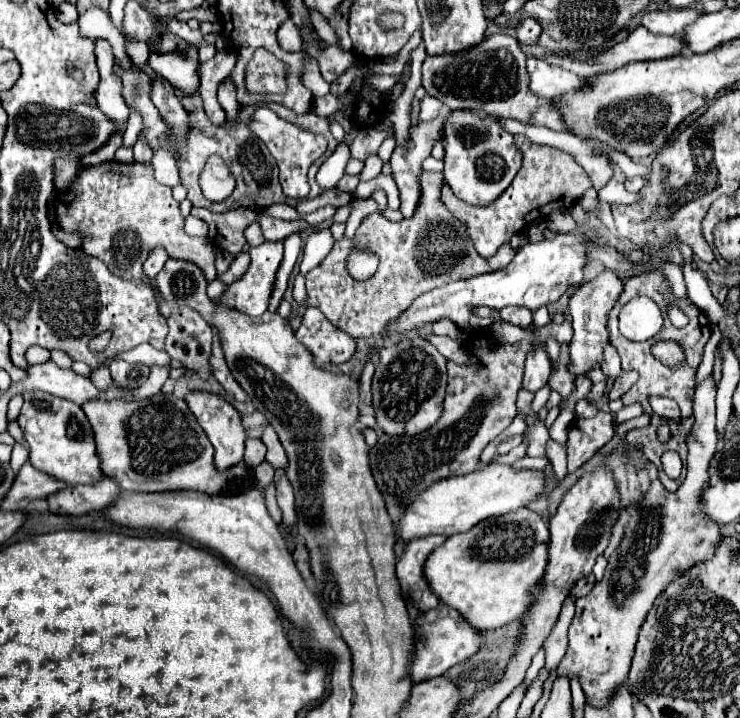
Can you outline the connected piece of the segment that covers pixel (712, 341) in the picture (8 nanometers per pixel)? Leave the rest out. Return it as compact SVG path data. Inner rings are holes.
M715 327L715 329L711 331L711 337L709 337L707 345L705 345L705 357L703 357L701 367L699 367L699 371L697 371L697 383L701 383L705 375L707 375L707 377L711 375L713 365L715 365L715 349L717 349L719 339L721 339L721 331L719 331L719 327Z

